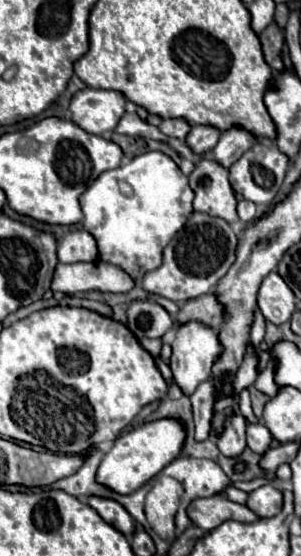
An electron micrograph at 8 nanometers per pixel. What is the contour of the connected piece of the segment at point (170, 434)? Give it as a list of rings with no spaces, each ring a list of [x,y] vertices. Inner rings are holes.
[[[157,419],[151,423],[143,423],[135,431],[121,435],[113,443],[113,447],[103,455],[95,473],[95,481],[119,495],[129,495],[141,485],[145,485],[151,477],[155,477],[165,465],[179,457],[183,439],[185,429],[177,419]]]

